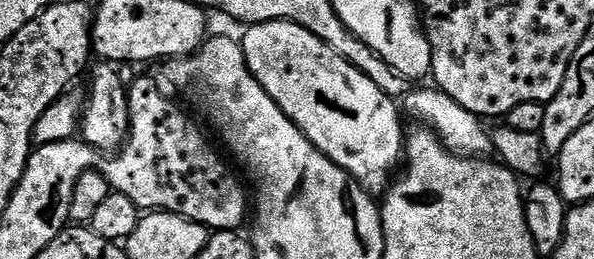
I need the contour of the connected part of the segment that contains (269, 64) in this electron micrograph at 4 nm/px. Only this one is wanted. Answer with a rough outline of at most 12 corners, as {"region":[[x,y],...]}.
{"region":[[306,28],[243,31],[250,72],[370,195],[406,145],[397,103]]}

